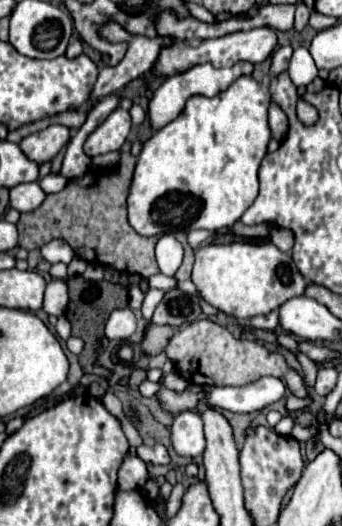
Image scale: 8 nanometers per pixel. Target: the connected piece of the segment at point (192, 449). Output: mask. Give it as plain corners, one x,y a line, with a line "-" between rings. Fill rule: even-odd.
184,410
178,416
174,416
170,426
170,438
172,446
180,456
188,458
200,458
204,452
204,430
202,430
202,418
194,410

